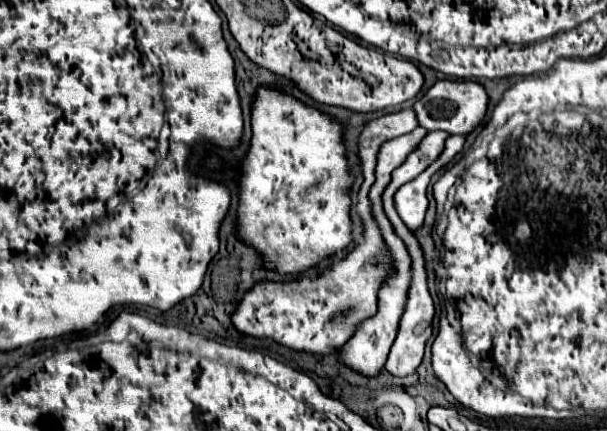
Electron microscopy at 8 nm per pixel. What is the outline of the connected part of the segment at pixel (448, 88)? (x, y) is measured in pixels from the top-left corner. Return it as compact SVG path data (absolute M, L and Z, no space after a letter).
M438 80L434 86L430 86L422 98L416 100L414 112L418 126L426 128L428 132L444 130L446 134L468 134L472 132L486 116L488 96L484 88L472 80Z

